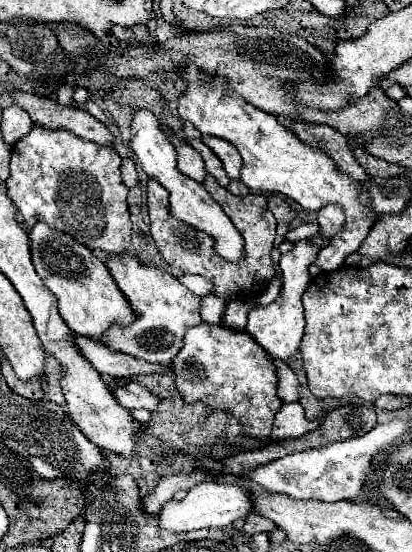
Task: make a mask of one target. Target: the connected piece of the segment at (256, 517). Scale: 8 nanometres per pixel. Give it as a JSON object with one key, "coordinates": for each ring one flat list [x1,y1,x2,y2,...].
{"coordinates":[[259,513,249,515,247,521,245,521,245,531,247,531,249,535,255,535,255,533,259,533,259,531,271,533,273,529,277,529,277,525,273,525,273,521,267,521,267,519,261,517]]}

